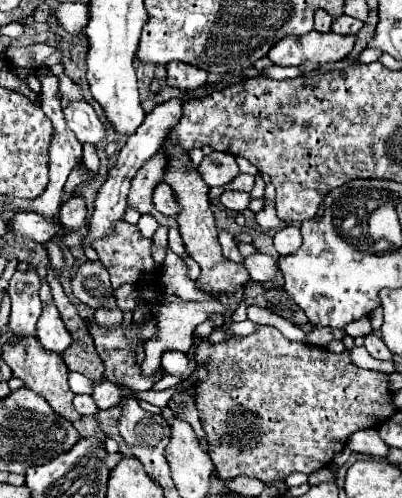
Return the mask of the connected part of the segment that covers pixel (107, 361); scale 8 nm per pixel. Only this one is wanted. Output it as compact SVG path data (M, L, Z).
M150 318L146 320L144 324L140 324L138 328L134 326L116 326L116 328L108 328L108 326L100 326L96 320L90 320L88 322L88 332L90 336L94 338L94 348L98 352L98 356L102 358L104 362L104 378L110 380L110 382L116 382L124 388L130 388L130 390L152 390L152 386L166 374L166 370L160 366L160 370L152 376L142 376L142 368L138 364L138 358L136 358L136 350L138 346L144 346L150 338L154 338L158 334L156 330L156 318Z

